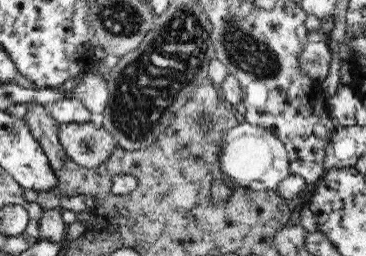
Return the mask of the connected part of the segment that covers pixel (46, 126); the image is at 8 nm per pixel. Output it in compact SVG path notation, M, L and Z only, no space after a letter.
M29 103L23 118L33 137L46 153L54 173L61 171L61 168L65 167L67 163L68 155L58 138L58 123L53 121L47 107L42 104Z

